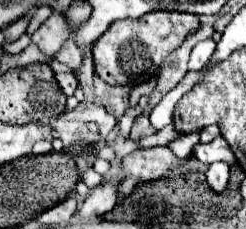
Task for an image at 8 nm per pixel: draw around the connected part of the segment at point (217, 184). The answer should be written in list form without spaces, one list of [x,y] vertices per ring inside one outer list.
[[[213,163],[205,175],[207,175],[209,187],[213,191],[221,193],[227,187],[227,181],[229,181],[229,165],[227,163]]]

